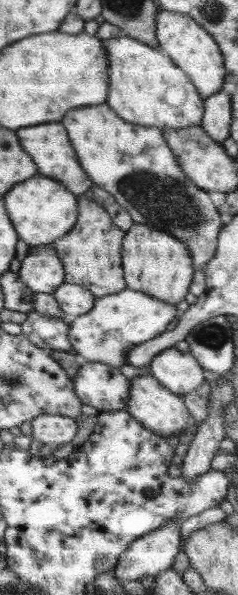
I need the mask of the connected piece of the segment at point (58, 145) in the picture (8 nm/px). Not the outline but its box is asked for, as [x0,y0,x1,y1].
[18,123,95,193]

